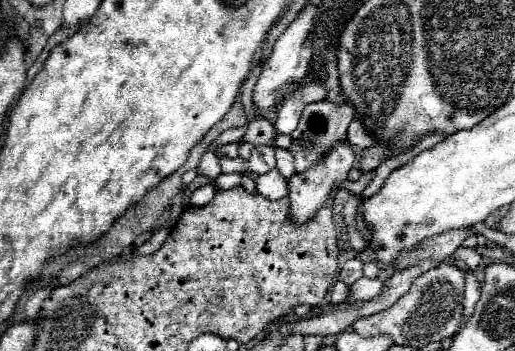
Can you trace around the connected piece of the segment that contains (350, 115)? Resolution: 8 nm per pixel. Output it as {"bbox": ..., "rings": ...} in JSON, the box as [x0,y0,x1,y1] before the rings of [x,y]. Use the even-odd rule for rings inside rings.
{"bbox":[288,101,354,173],"rings":[[[318,101],[318,103],[306,105],[298,127],[290,135],[292,145],[288,151],[294,155],[296,173],[304,173],[306,169],[318,165],[318,161],[322,161],[336,143],[342,143],[346,139],[346,129],[352,119],[354,119],[354,107],[350,107],[348,103],[336,105],[330,101]]]}

